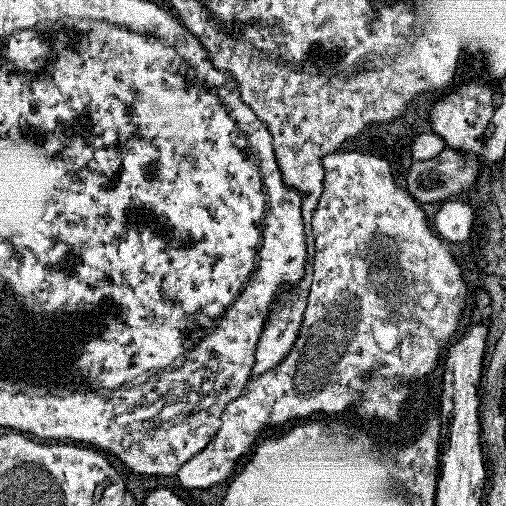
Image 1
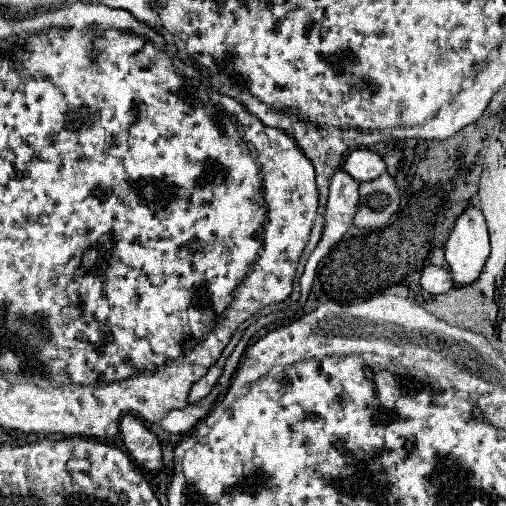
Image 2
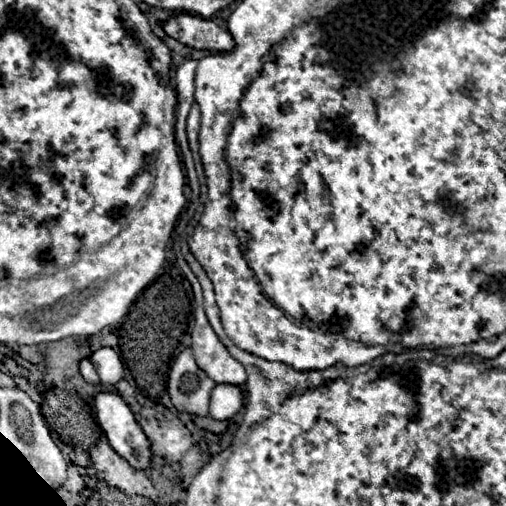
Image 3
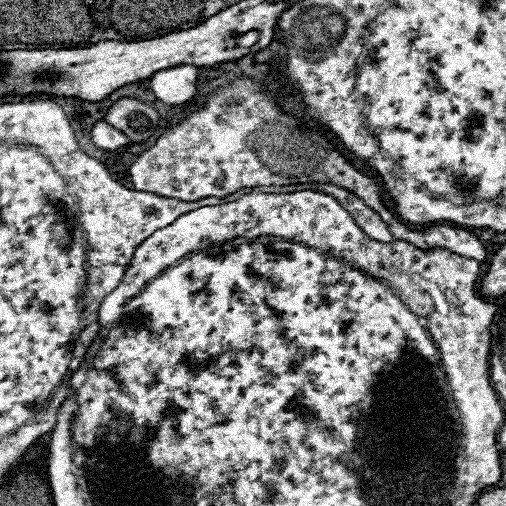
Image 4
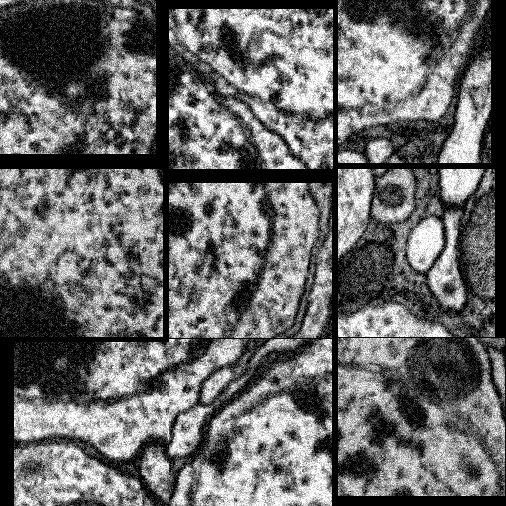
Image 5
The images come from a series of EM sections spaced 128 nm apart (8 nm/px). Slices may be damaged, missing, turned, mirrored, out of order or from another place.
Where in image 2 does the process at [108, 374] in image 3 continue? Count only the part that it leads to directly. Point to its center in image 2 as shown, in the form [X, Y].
[435, 280]

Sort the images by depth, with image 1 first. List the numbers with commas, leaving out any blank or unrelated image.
1, 4, 5, 3, 2

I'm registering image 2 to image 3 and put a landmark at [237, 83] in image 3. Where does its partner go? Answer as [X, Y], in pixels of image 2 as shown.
[149, 388]

